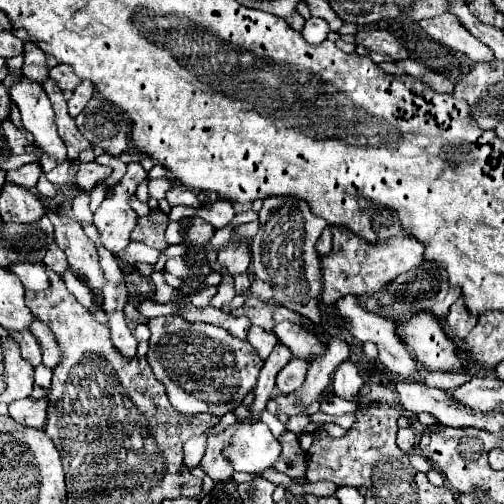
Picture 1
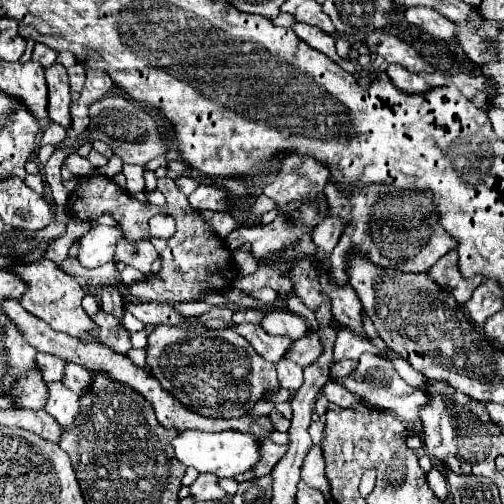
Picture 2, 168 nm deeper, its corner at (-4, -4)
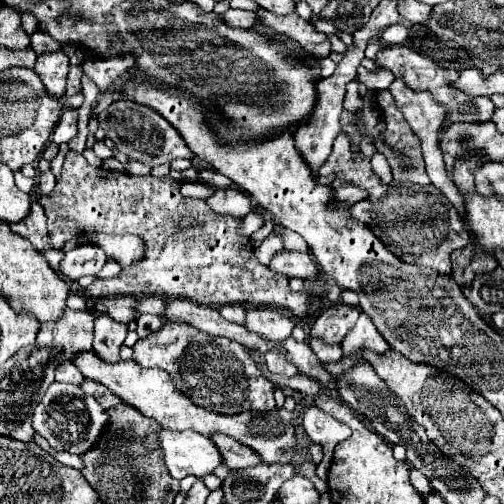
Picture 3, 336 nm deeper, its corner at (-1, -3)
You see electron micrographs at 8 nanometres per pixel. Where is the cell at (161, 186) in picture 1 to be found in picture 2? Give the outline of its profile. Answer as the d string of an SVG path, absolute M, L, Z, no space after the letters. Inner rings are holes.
M181 176L181 178L177 178L175 180L175 184L177 184L177 188L185 194L185 196L189 196L197 186L199 186L199 182L197 180L193 180L193 178L187 178L187 176Z

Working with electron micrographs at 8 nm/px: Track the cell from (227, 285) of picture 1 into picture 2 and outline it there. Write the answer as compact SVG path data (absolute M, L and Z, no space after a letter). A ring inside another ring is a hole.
M177 302L173 304L175 310L181 314L181 316L199 316L203 312L209 312L211 306L205 304L205 302Z

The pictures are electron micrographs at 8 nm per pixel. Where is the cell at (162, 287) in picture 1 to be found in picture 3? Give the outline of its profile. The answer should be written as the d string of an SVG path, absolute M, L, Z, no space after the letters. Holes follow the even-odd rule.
M106 297L94 303L94 311L106 313L120 323L130 323L138 319L138 299L134 297Z

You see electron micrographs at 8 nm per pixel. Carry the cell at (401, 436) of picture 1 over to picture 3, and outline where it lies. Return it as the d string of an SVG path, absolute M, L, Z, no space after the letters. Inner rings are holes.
M412 469L410 481L412 481L412 485L414 485L415 489L422 496L426 496L431 490L430 481L428 481L428 479L418 471L418 469Z

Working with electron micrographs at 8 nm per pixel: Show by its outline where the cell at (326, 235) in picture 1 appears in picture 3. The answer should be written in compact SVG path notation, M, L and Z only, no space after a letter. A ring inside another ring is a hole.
M360 201L354 207L350 207L350 215L354 217L354 221L368 223L370 221L370 205L366 205L366 201Z

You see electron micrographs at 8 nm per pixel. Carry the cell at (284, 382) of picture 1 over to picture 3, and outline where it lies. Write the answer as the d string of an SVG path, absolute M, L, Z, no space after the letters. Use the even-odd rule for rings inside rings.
M278 351L266 353L266 365L272 373L284 375L284 377L294 377L298 373L298 369L294 369L294 365L290 361L286 361L286 357L282 357L282 353L278 353Z

